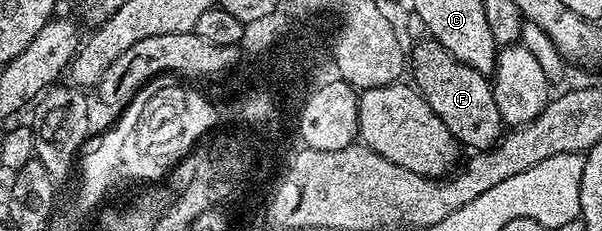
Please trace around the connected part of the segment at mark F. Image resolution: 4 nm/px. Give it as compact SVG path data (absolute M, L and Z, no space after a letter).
M434 39L419 41L415 50L410 50L409 65L415 68L414 88L433 107L433 111L449 127L449 131L455 136L460 146L471 151L482 151L496 145L504 136L505 126L501 119L501 111L497 109L497 99L493 99L491 81L488 74L481 71L473 71L465 63L453 59L441 43Z

